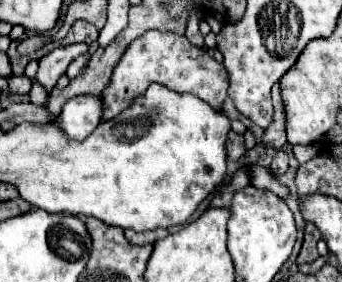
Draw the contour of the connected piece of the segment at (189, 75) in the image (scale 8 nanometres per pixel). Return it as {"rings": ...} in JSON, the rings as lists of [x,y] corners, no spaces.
{"rings":[[[147,31],[129,45],[113,71],[111,83],[103,93],[103,119],[117,117],[133,103],[135,97],[143,95],[151,83],[165,85],[177,93],[193,93],[201,101],[207,101],[213,109],[221,111],[227,97],[229,79],[225,67],[217,63],[207,49],[191,45],[187,37],[171,31]]]}

